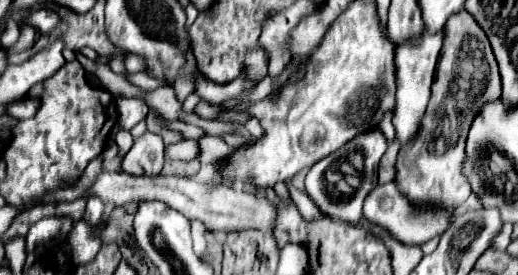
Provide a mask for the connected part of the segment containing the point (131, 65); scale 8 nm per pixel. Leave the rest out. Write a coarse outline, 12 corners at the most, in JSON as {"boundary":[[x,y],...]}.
{"boundary":[[125,54],[124,65],[128,73],[145,72],[142,58]]}

